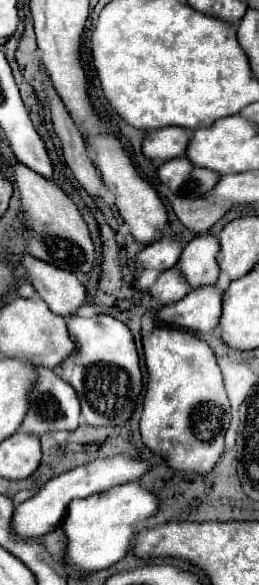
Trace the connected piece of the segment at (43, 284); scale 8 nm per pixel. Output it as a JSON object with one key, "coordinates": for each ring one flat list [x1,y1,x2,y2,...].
{"coordinates":[[25,256,23,266,29,272,29,282,47,302,51,312,69,318,77,314,77,310,85,304,87,290,75,274,69,274,67,270,55,268,33,256]]}

